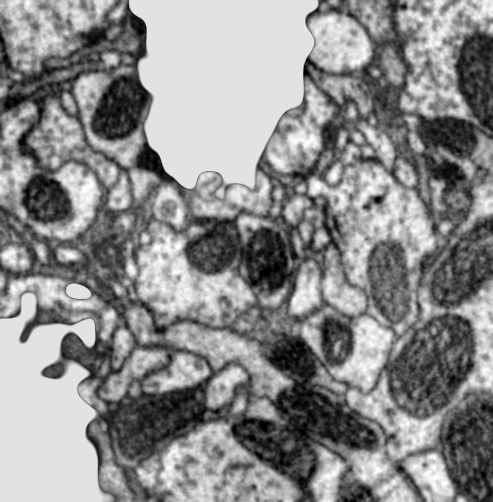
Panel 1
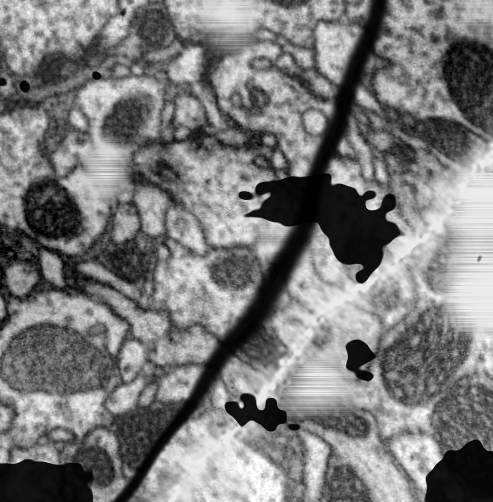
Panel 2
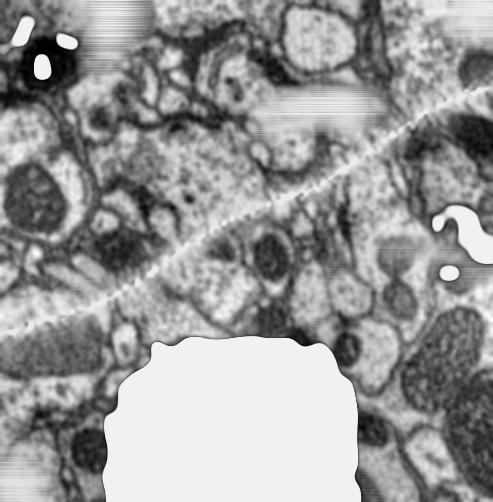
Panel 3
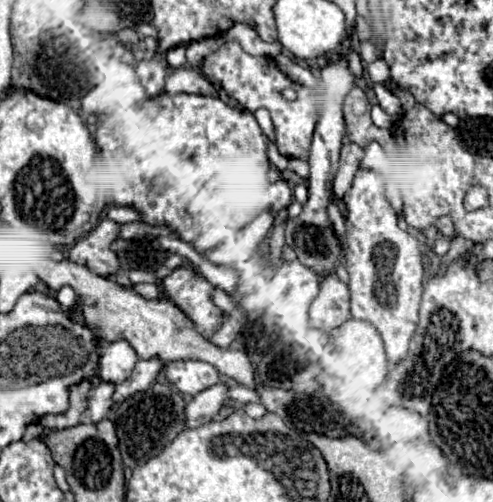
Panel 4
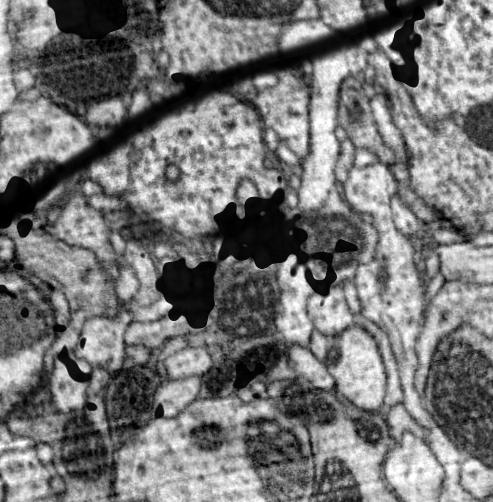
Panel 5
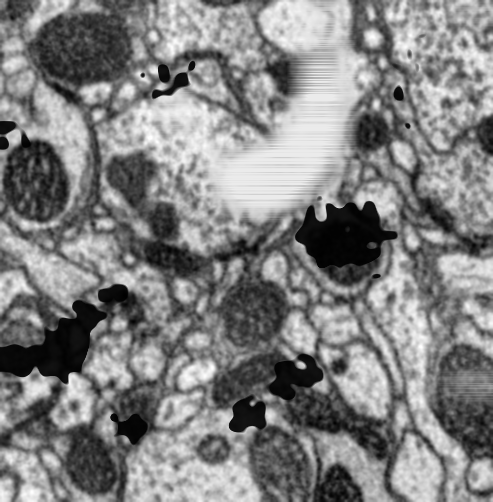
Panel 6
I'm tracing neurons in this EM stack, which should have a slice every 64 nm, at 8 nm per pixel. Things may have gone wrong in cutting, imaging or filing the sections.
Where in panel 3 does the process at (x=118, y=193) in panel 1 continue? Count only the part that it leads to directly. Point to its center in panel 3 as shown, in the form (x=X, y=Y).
(x=103, y=220)

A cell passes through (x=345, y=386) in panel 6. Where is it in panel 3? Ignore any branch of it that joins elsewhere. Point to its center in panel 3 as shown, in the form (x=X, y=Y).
(x=377, y=344)

